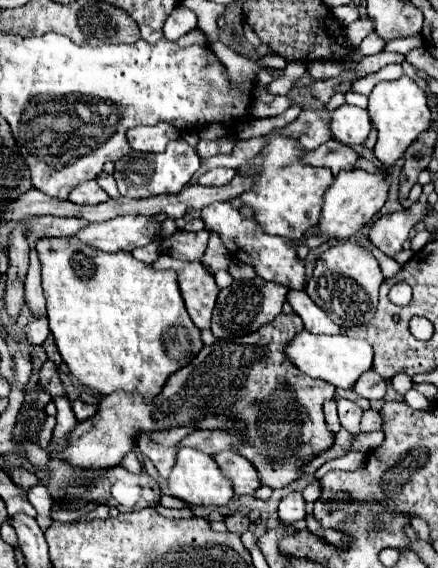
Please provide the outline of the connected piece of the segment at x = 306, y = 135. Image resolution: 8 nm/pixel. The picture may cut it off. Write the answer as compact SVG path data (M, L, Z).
M337 92L321 110L303 110L295 122L285 126L283 130L293 130L297 138L301 138L301 146L305 150L315 150L317 146L331 140L331 112L345 104L345 94Z

